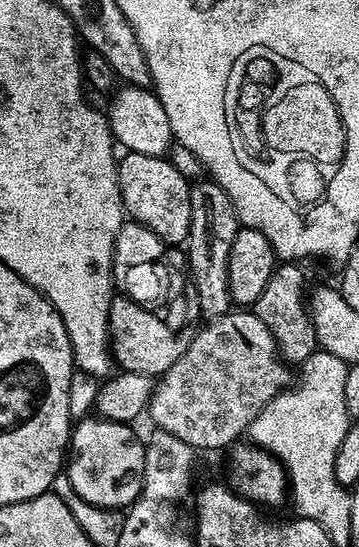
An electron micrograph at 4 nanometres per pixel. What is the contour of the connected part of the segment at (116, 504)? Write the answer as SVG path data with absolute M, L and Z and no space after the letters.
M97 415L73 426L68 446L72 454L68 461L68 476L80 499L99 505L101 509L117 511L135 500L136 479L142 477L146 451L143 442L138 442L137 435L130 429L133 428L129 424L108 421Z

